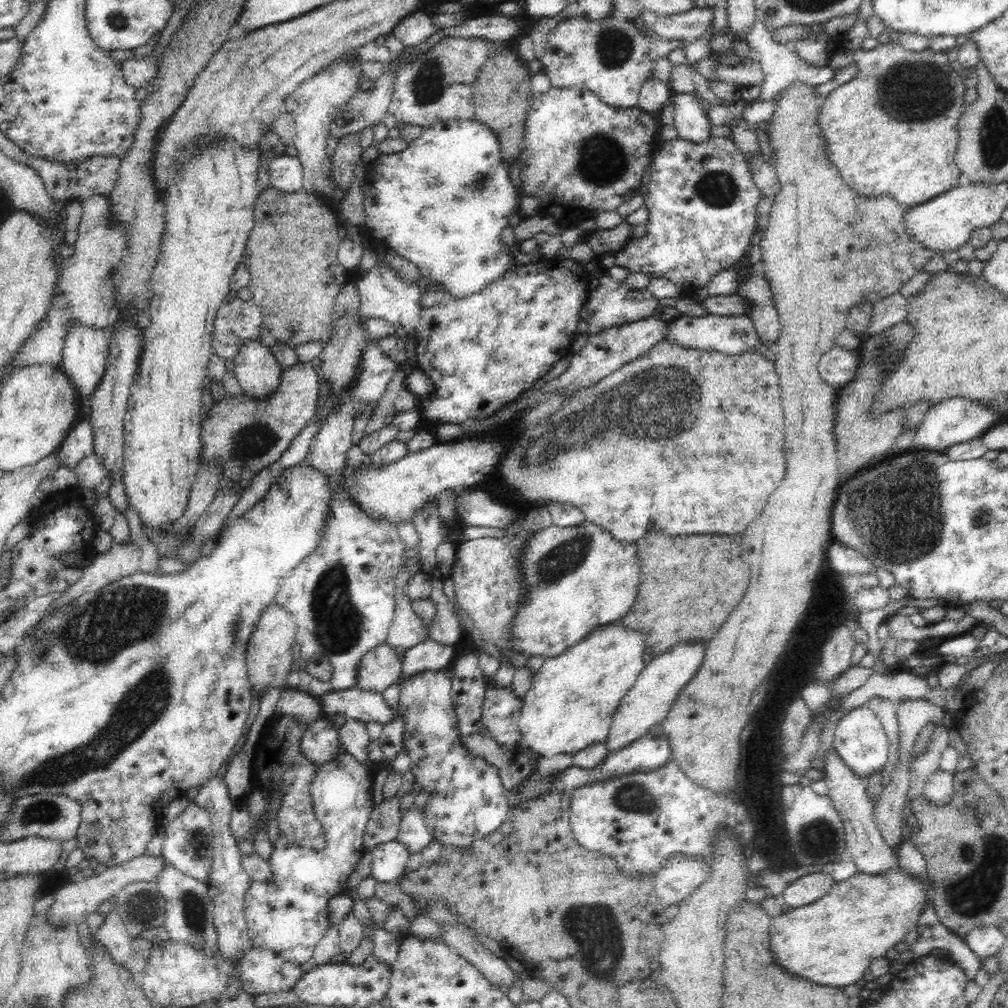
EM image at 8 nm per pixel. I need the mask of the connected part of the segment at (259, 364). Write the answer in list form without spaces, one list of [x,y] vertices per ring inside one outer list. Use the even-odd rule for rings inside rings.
[[[261,340],[242,346],[232,362],[235,365],[233,372],[244,395],[262,401],[276,392],[283,370],[272,348],[264,346]]]

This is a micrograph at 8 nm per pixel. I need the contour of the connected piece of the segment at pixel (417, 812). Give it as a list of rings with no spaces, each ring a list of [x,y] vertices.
[[[412,806],[403,813],[396,840],[404,845],[410,854],[421,852],[433,840],[422,809]]]

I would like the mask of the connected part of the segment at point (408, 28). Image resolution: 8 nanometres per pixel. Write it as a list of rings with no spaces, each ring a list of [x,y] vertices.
[[[425,10],[416,11],[404,17],[394,28],[392,34],[406,47],[418,46],[438,28],[432,22],[431,14]]]

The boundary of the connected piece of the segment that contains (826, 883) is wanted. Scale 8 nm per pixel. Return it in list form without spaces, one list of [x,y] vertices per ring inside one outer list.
[[[822,872],[802,876],[783,890],[780,902],[788,904],[792,909],[812,904],[812,902],[816,902],[816,899],[822,898],[824,894],[828,894],[834,883],[831,874]]]

